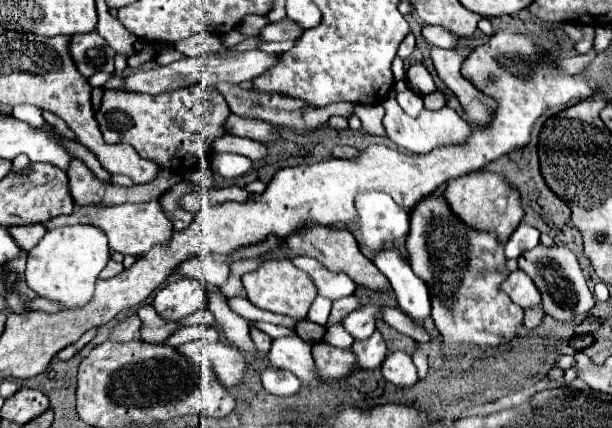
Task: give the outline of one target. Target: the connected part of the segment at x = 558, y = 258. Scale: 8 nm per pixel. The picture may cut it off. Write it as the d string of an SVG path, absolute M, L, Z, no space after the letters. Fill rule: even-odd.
M538 245L530 251L524 251L524 255L518 257L518 269L522 269L536 283L536 287L542 295L544 315L550 315L556 321L572 321L574 317L588 315L596 303L592 291L586 285L580 263L568 247Z

